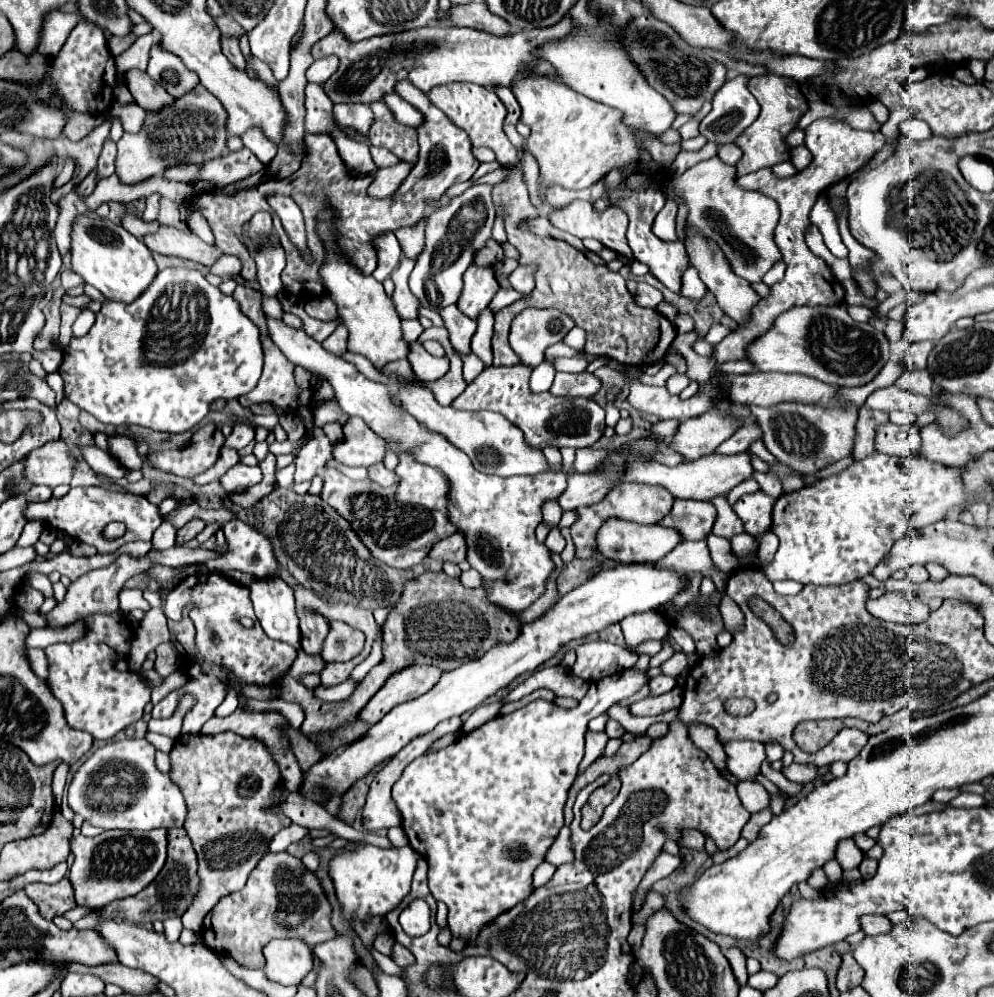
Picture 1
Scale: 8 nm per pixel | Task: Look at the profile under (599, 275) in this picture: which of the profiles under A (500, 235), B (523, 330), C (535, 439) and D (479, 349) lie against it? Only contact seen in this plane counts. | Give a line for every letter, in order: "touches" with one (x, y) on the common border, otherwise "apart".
A: touches (505, 228)
B: touches (537, 308)
C: touches (504, 365)
D: touches (491, 340)

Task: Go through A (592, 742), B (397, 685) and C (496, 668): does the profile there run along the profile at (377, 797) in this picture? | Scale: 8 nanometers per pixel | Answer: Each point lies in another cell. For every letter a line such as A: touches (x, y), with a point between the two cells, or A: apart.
A: apart
B: apart
C: touches (420, 735)

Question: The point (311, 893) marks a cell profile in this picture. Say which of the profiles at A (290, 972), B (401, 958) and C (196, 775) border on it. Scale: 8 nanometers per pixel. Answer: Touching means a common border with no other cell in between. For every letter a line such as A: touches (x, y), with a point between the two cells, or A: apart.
A: touches (282, 938)
B: apart
C: touches (232, 892)

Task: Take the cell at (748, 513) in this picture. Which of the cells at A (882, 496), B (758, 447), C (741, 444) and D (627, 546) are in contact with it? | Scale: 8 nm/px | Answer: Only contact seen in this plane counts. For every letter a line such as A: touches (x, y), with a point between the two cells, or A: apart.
A: touches (772, 514)
B: apart
C: apart
D: apart

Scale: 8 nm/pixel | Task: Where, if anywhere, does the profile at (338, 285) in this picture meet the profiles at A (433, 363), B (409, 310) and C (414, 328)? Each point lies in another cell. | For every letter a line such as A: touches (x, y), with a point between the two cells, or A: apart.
A: touches (409, 350)
B: touches (395, 308)
C: touches (403, 333)

